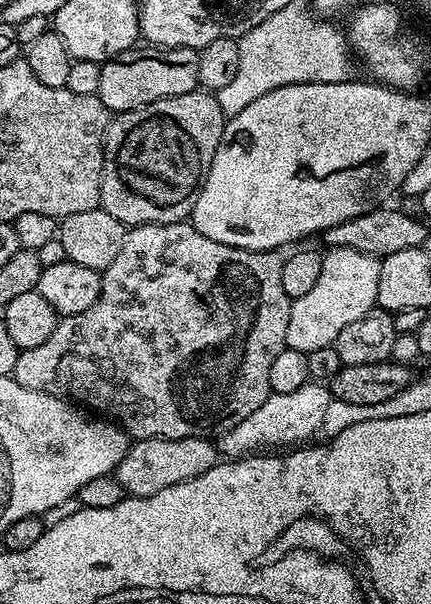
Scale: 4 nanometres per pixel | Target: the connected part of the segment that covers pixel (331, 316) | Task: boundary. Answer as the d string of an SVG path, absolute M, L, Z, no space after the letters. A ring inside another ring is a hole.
M348 247L327 248L324 253L324 268L320 271L320 280L305 295L291 300L286 348L309 354L320 348L333 346L336 335L340 335L340 331L344 331L344 327L348 327L348 323L360 319L360 315L364 315L369 309L377 306L376 286L380 284L381 266L379 258L367 253L352 251Z

